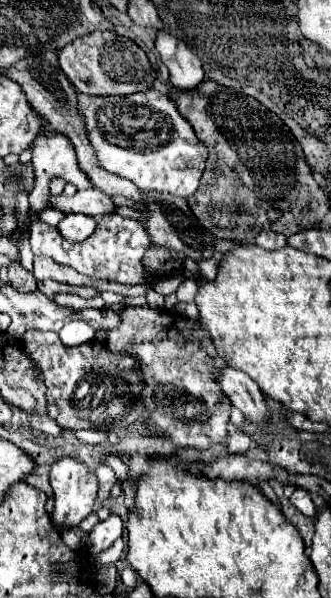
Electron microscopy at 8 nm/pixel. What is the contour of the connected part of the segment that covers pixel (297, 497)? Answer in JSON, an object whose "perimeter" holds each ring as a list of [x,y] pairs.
{"perimeter":[[[297,488],[293,494],[291,494],[291,504],[299,510],[299,512],[303,512],[305,516],[315,516],[315,506],[313,506],[313,502],[311,502],[311,496],[309,496],[309,492],[307,490],[301,490],[301,488]]]}

